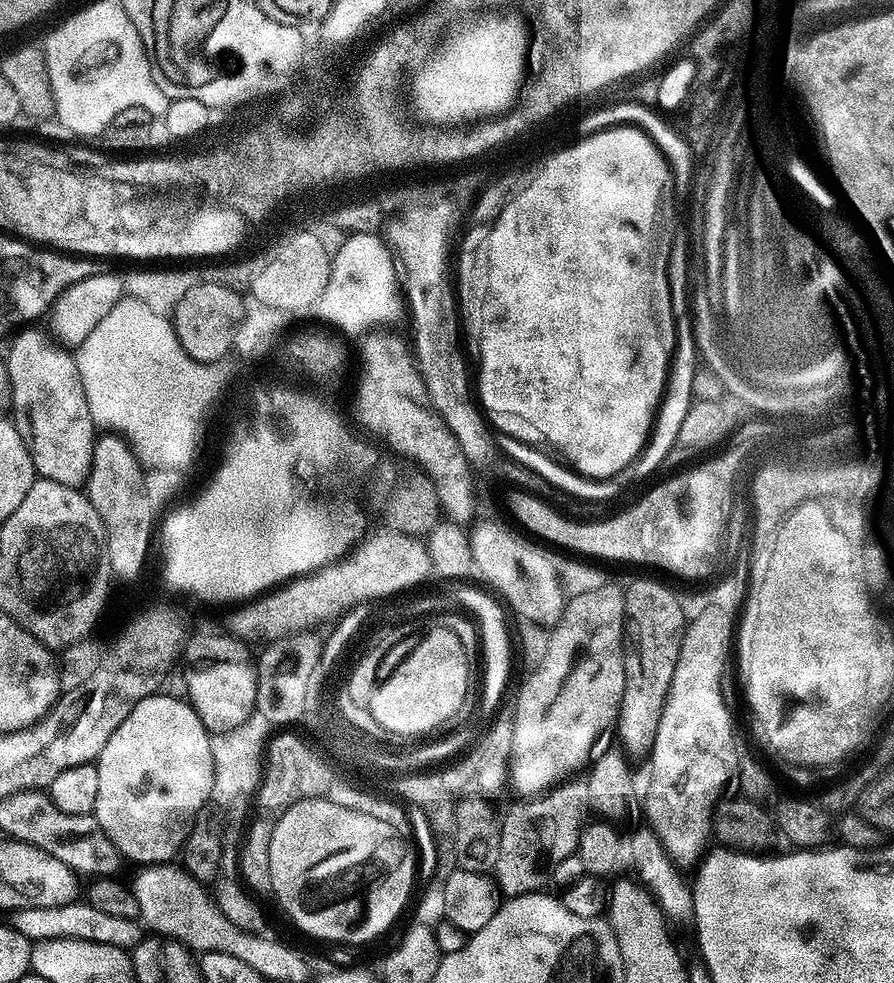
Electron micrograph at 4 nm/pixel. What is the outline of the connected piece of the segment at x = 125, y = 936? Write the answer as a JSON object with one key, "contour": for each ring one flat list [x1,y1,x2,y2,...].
{"contour":[[75,902,70,905,46,906,45,908,17,907,16,913,10,917,10,923,18,934,33,942,37,940,85,940,86,942,102,942,106,946,114,946,131,950,145,939,146,932,139,919,117,918,115,914,106,914,103,910,94,910,86,902]]}

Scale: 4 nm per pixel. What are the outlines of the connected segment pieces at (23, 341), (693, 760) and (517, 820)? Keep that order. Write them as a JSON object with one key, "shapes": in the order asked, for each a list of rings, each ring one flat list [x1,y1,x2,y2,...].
{"shapes":[[[32,330,17,331,12,349,6,353,12,383,11,419,28,442,37,477,53,480,71,488,83,487,87,485,92,469,92,451,98,439,98,429,92,423,90,409,86,404,86,393,79,378,75,355,57,346,47,335,44,337,40,332,28,331]],[[708,608,705,612,700,612,696,617,687,621,684,629,684,637,680,643,678,650,678,662,674,666,674,674,670,682,670,690,668,697,664,703,662,710,662,718,658,722,658,734,654,738,654,746,650,753,650,761,652,760,652,769,648,772,648,793,644,792,642,796,642,812,648,820,652,831,656,833,657,838,660,839,661,846,665,848,666,854,672,860,672,863,681,870,687,870,688,867,699,865,702,857,705,855,706,849,709,847,708,836,713,835,714,832,714,813,721,803,722,797,720,795,724,792,724,787,728,783,737,779,740,771,740,757,741,753,736,752,736,736,732,733,732,716,728,713,728,704,724,701,724,692,720,689,720,675,724,672,724,663,728,660,728,648,730,652,730,645,734,640,734,620,731,620,726,613,720,608]],[[566,782,539,798,516,802,500,821,500,849,494,879,505,897,538,892,566,858,577,855,580,835,594,812,587,783]]]}

